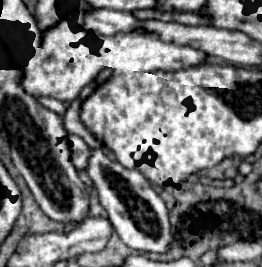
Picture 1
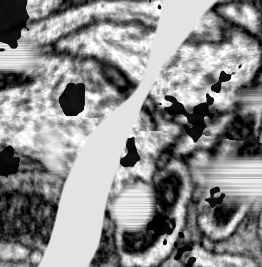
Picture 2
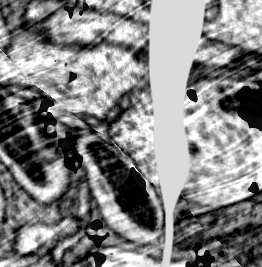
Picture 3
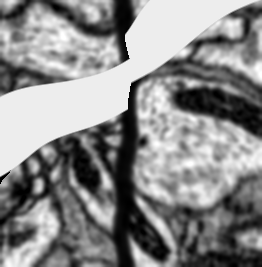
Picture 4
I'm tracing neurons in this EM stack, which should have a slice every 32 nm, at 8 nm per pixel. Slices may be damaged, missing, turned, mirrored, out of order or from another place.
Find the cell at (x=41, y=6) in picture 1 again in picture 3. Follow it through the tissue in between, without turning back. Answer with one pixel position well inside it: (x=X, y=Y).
(x=40, y=10)

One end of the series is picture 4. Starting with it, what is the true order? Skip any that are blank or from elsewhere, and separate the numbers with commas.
4, 3, 2, 1

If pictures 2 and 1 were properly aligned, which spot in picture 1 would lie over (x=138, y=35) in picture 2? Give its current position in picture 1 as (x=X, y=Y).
(x=121, y=46)

